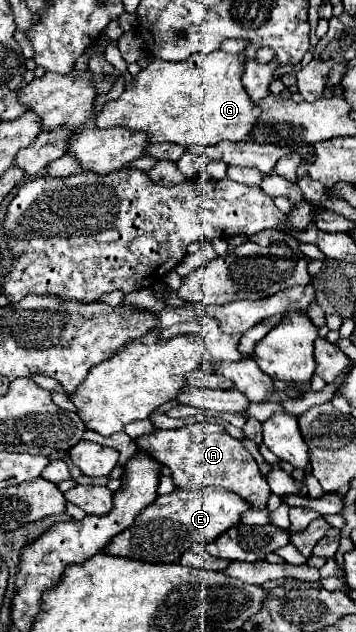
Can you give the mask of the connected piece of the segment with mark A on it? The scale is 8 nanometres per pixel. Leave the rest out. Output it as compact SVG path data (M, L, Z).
M194 423L182 429L156 431L152 435L136 439L136 445L142 451L150 451L154 457L160 459L160 463L164 463L172 471L176 489L196 491L208 485L216 485L240 495L252 505L252 509L264 509L272 493L268 483L262 479L252 453L244 447L242 441L230 437L222 425Z

